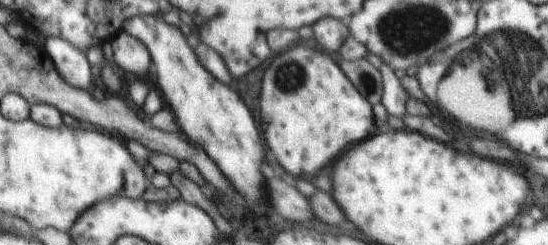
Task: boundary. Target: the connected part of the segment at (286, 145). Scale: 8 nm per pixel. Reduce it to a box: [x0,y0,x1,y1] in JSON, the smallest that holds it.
[262,41,376,175]

